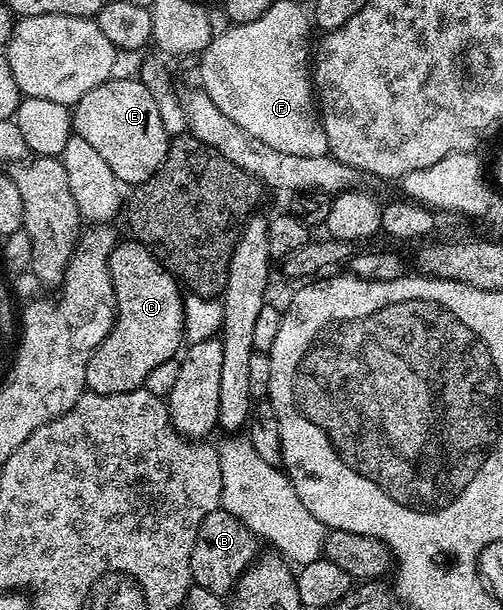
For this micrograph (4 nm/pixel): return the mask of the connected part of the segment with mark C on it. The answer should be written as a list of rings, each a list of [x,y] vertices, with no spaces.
[[[117,242],[108,262],[116,298],[116,320],[86,365],[84,386],[94,395],[141,390],[151,371],[162,361],[177,358],[180,343],[185,342],[181,284],[141,243],[127,242]]]

